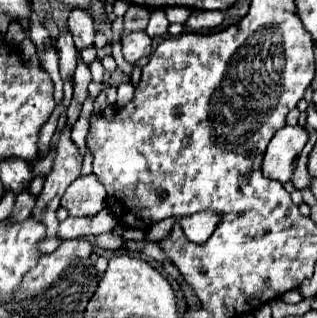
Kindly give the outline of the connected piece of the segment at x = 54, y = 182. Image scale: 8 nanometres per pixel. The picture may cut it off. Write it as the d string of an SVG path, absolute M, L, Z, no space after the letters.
M66 121L58 135L58 143L54 149L54 165L52 171L46 175L46 183L40 193L40 203L36 203L32 211L32 215L36 215L36 219L40 219L48 227L48 239L40 243L40 253L54 251L60 245L60 239L56 239L56 227L58 227L56 209L60 207L60 199L66 187L82 171L82 155L74 145L74 141L70 139L70 131L72 125L70 121Z

